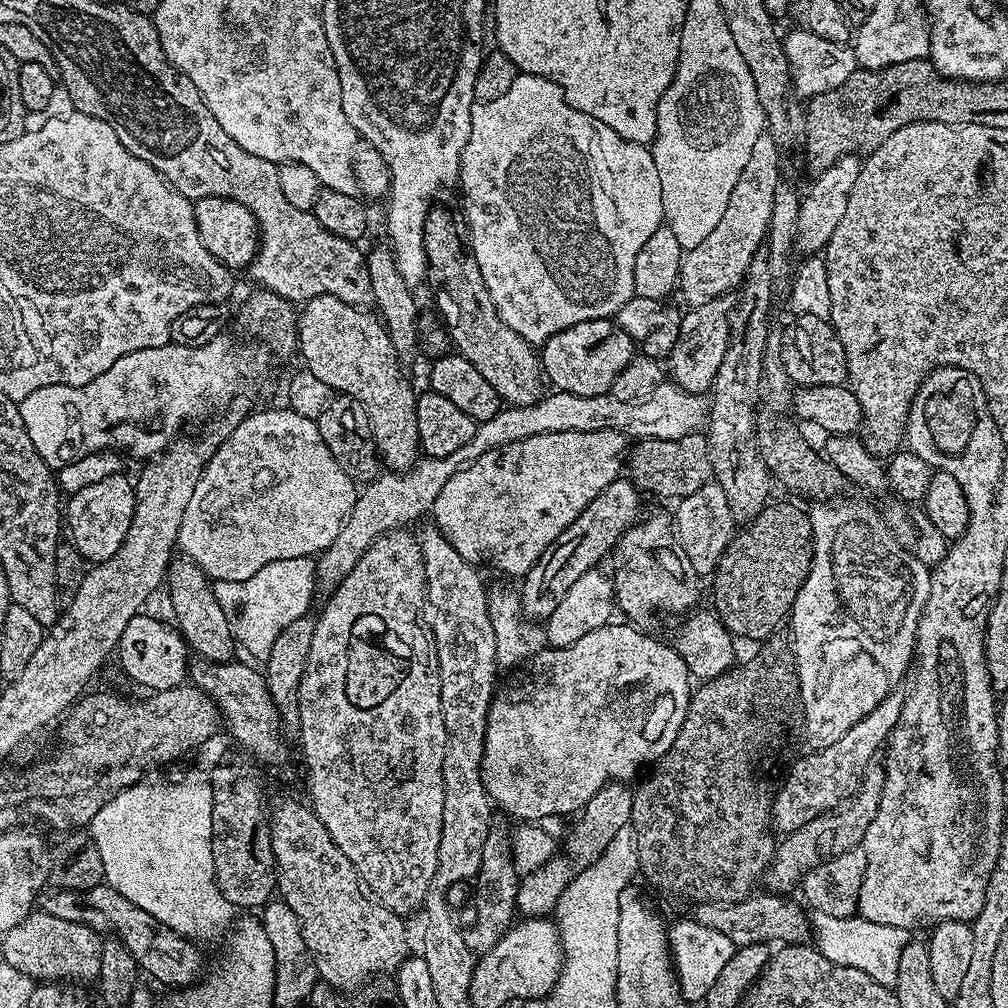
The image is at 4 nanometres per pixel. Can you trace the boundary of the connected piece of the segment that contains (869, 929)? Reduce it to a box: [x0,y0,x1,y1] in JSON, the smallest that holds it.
[810,912,910,985]

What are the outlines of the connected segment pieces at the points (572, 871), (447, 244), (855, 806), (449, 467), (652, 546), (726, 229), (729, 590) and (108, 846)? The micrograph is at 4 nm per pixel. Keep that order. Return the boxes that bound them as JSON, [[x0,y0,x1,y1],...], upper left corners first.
[[514,782,633,917],[422,207,542,408],[762,763,884,894],[317,448,472,594],[610,516,697,622],[678,134,782,308],[712,502,813,640],[90,775,234,940]]

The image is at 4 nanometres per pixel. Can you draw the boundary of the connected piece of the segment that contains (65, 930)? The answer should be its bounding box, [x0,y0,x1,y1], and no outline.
[3,910,102,982]

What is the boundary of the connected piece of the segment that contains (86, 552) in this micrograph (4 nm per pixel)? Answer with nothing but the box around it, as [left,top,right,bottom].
[66,474,136,562]

